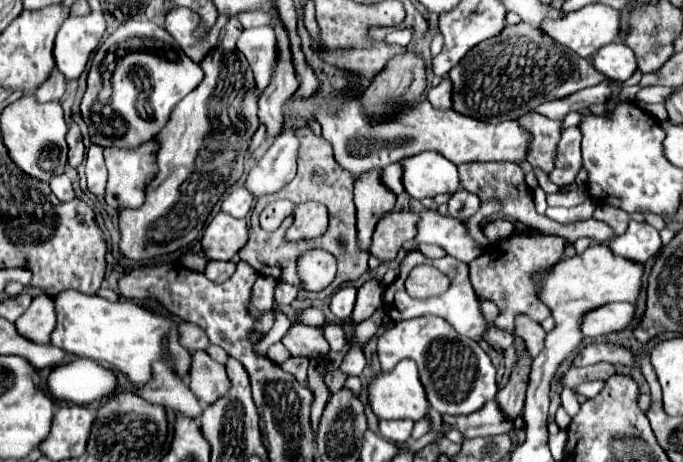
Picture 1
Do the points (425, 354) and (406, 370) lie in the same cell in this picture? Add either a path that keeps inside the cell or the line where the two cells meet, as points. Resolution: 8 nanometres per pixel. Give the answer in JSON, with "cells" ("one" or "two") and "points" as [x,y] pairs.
{"cells":"two","points":[[381,371],[388,373],[389,371],[392,371],[402,360],[415,359],[419,370],[420,380],[424,385],[425,391],[429,392],[431,409]]}

